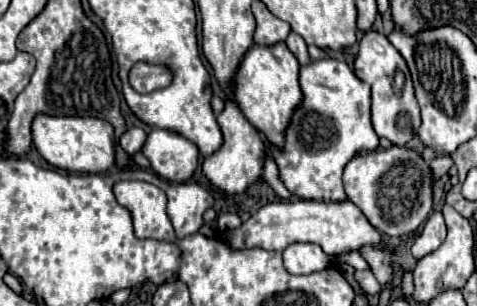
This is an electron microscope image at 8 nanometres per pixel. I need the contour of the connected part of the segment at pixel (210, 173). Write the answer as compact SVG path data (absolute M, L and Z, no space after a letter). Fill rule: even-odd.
M226 101L226 109L218 115L218 125L222 129L224 143L216 153L204 157L202 171L208 177L208 181L212 185L216 185L218 189L222 189L226 193L244 193L262 175L264 155L266 155L264 141L260 139L254 125L248 123L248 119L242 115L238 105L232 101Z

